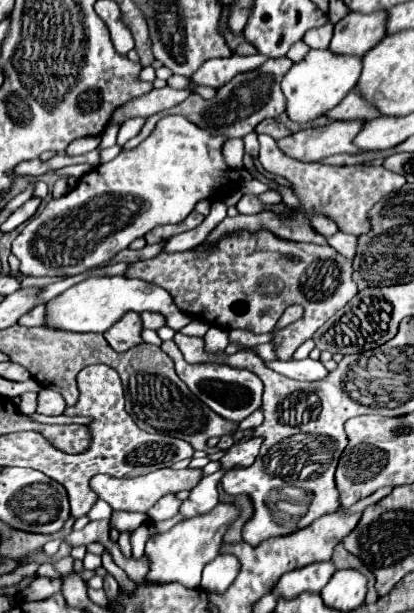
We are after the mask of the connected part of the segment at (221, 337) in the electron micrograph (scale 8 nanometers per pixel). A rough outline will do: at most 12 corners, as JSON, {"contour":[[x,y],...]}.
{"contour":[[211,327],[205,335],[205,351],[219,353],[229,345],[227,331]]}

